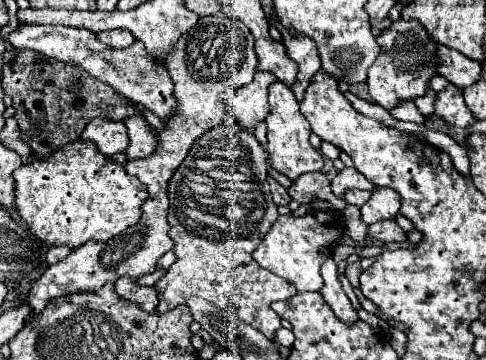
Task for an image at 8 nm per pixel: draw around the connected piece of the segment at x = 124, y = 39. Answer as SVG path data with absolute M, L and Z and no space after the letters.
M125 29L101 31L101 33L97 33L97 39L99 39L101 43L113 47L113 49L125 49L125 47L133 45L133 41L135 41L135 37L133 37L129 31L125 31Z

